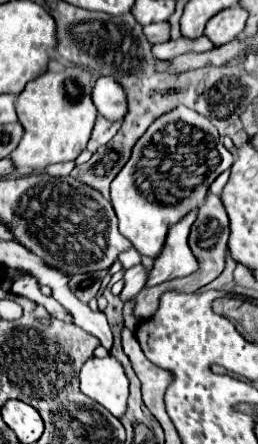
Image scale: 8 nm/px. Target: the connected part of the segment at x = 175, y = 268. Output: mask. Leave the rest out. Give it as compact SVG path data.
M196 209L190 211L176 225L172 225L172 229L168 231L164 249L160 251L160 255L156 259L142 257L142 263L146 269L152 269L152 263L154 263L154 269L150 271L146 287L176 279L176 277L192 275L198 269L198 261L188 247L188 233L190 233L190 227L194 221L196 221Z

